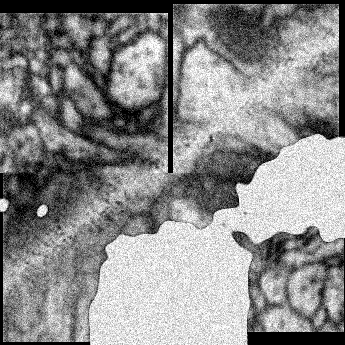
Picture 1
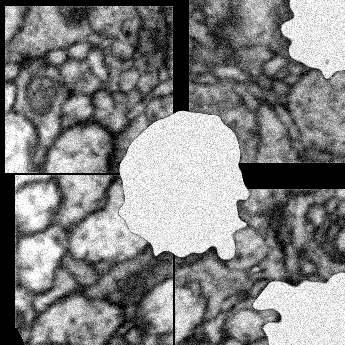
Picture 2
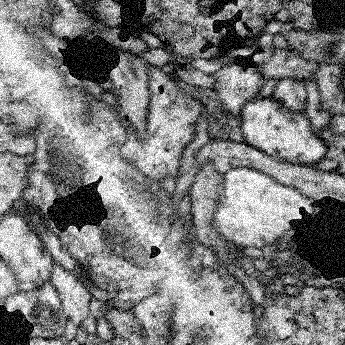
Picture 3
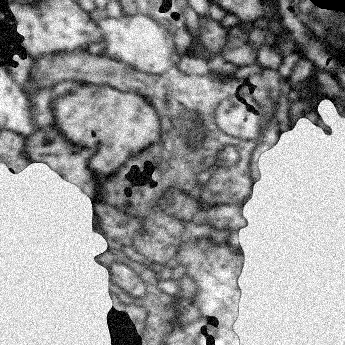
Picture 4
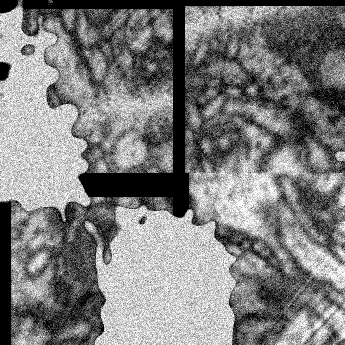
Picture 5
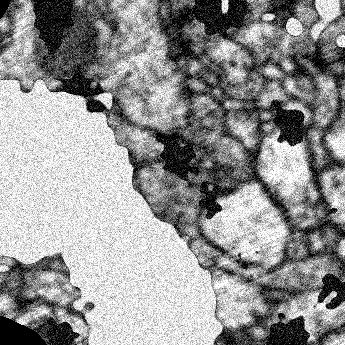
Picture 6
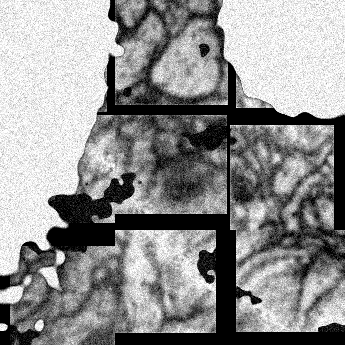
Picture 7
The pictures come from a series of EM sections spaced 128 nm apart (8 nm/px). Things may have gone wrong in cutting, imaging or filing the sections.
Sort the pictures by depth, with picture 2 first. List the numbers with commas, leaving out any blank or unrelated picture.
2, 4, 6, 7, 5, 3, 1

